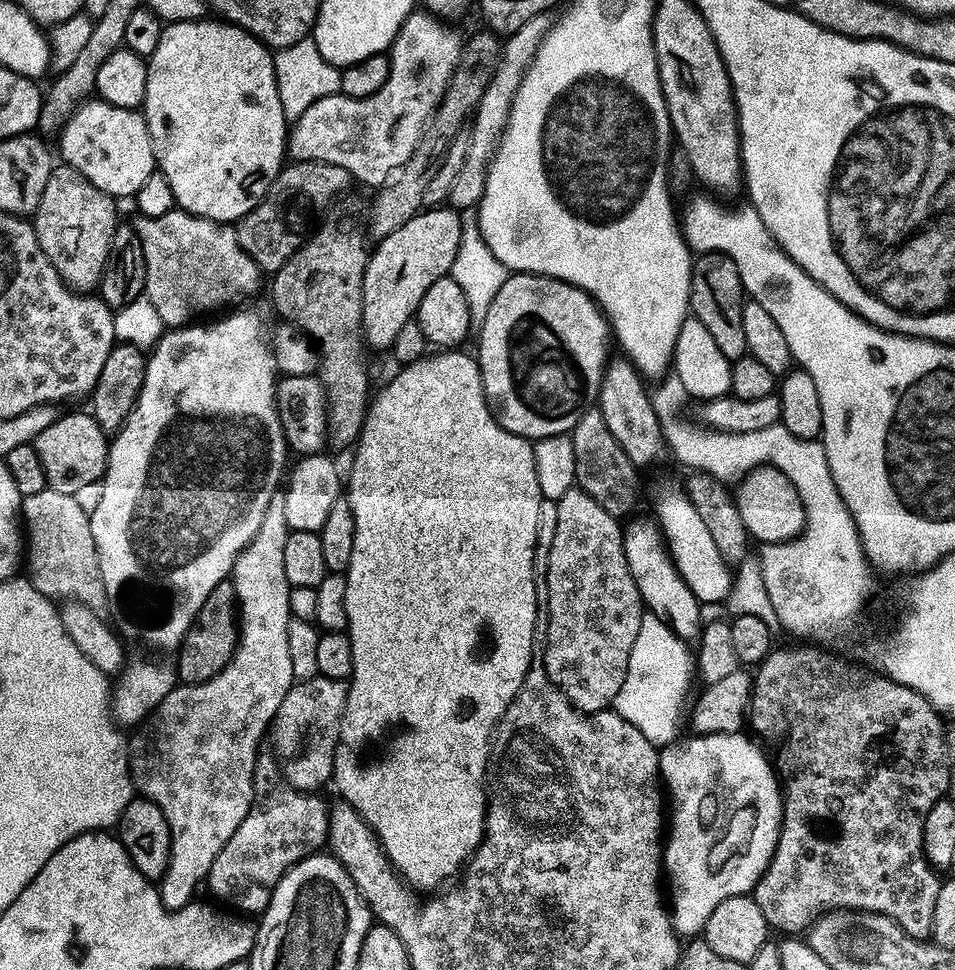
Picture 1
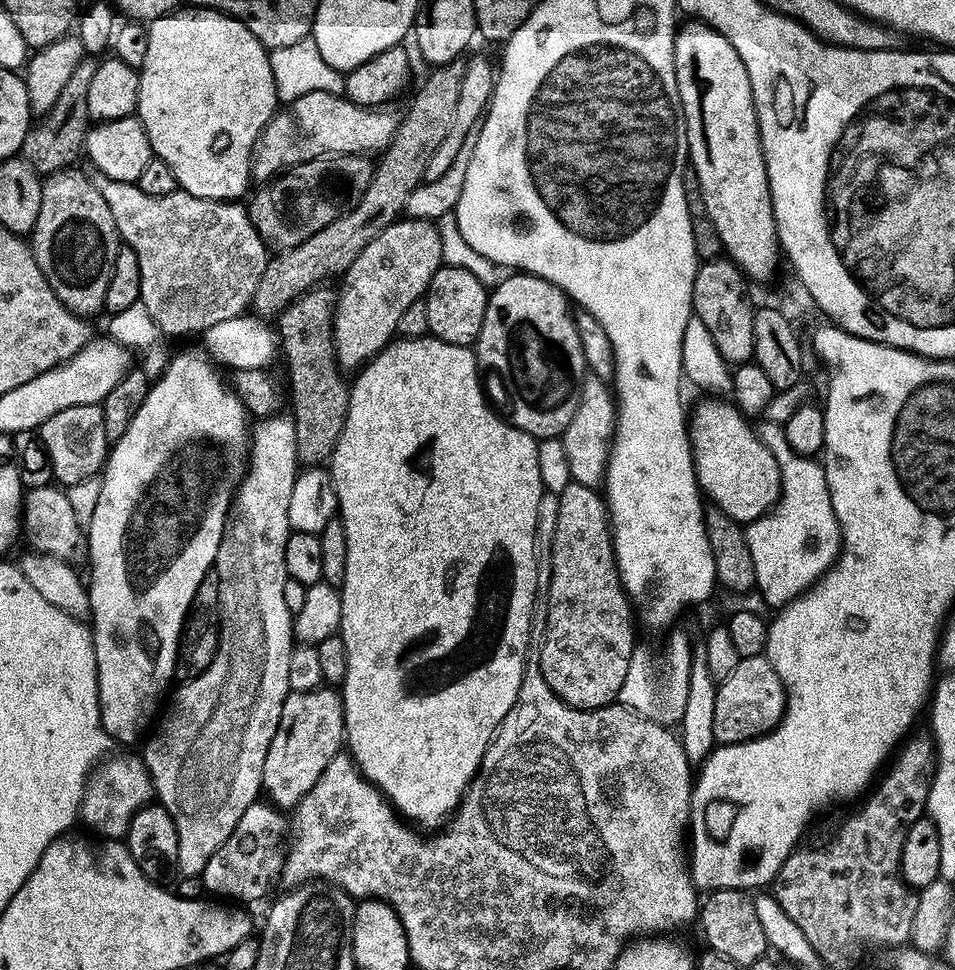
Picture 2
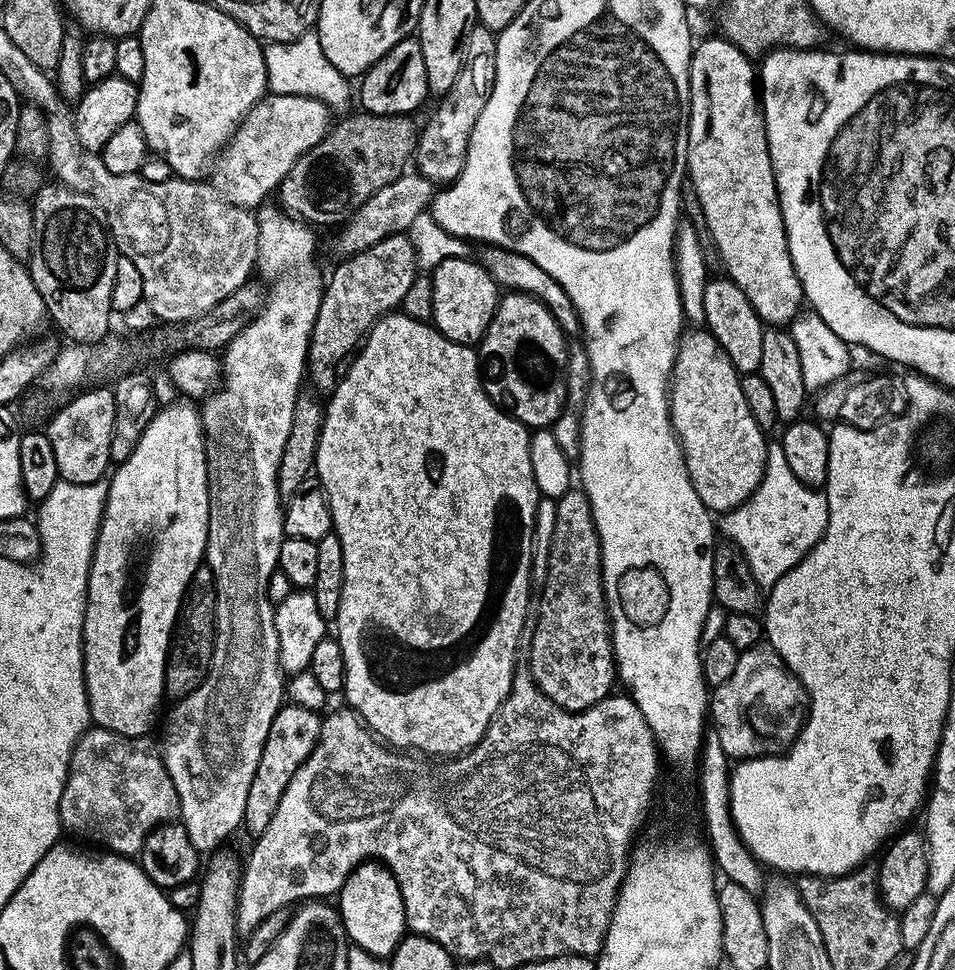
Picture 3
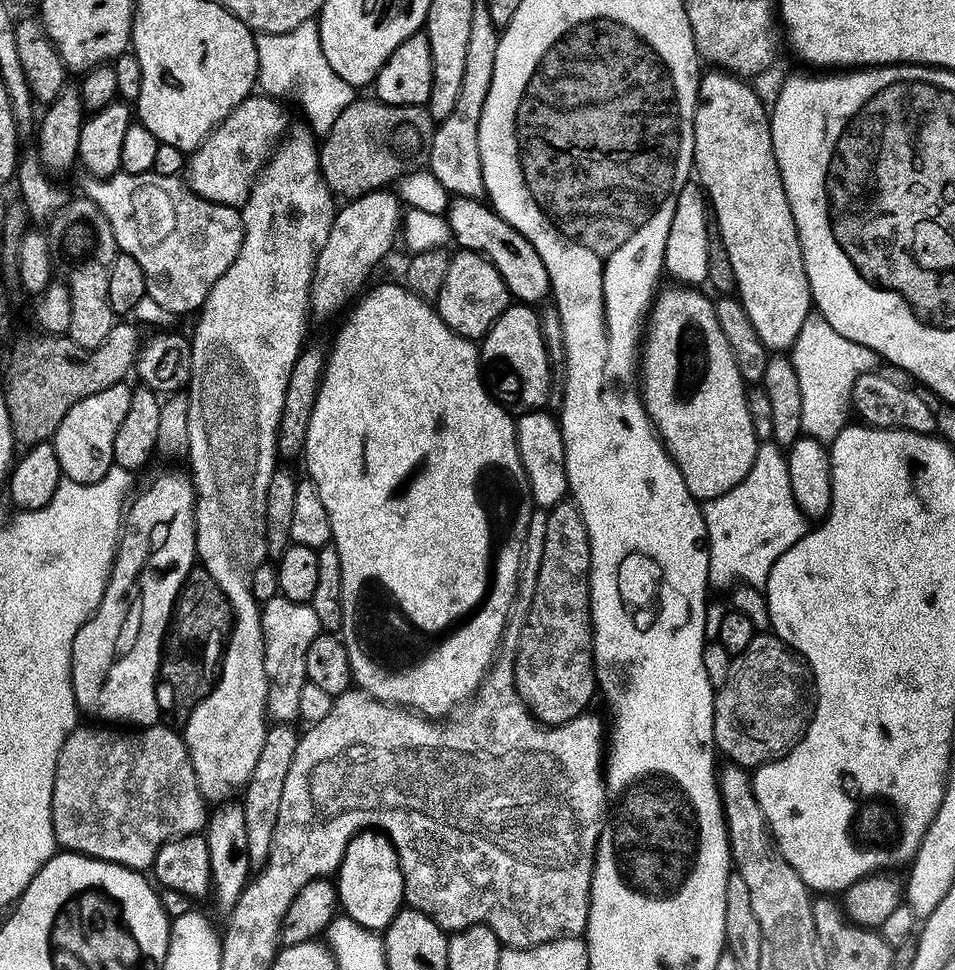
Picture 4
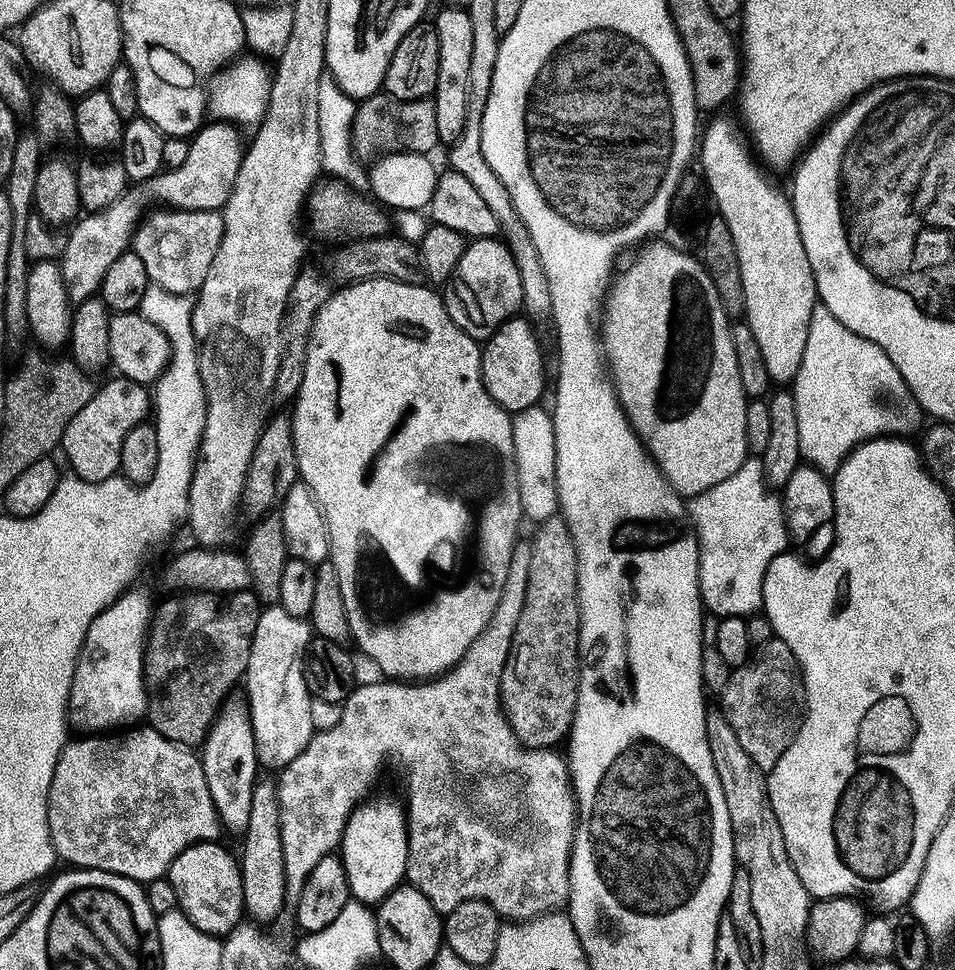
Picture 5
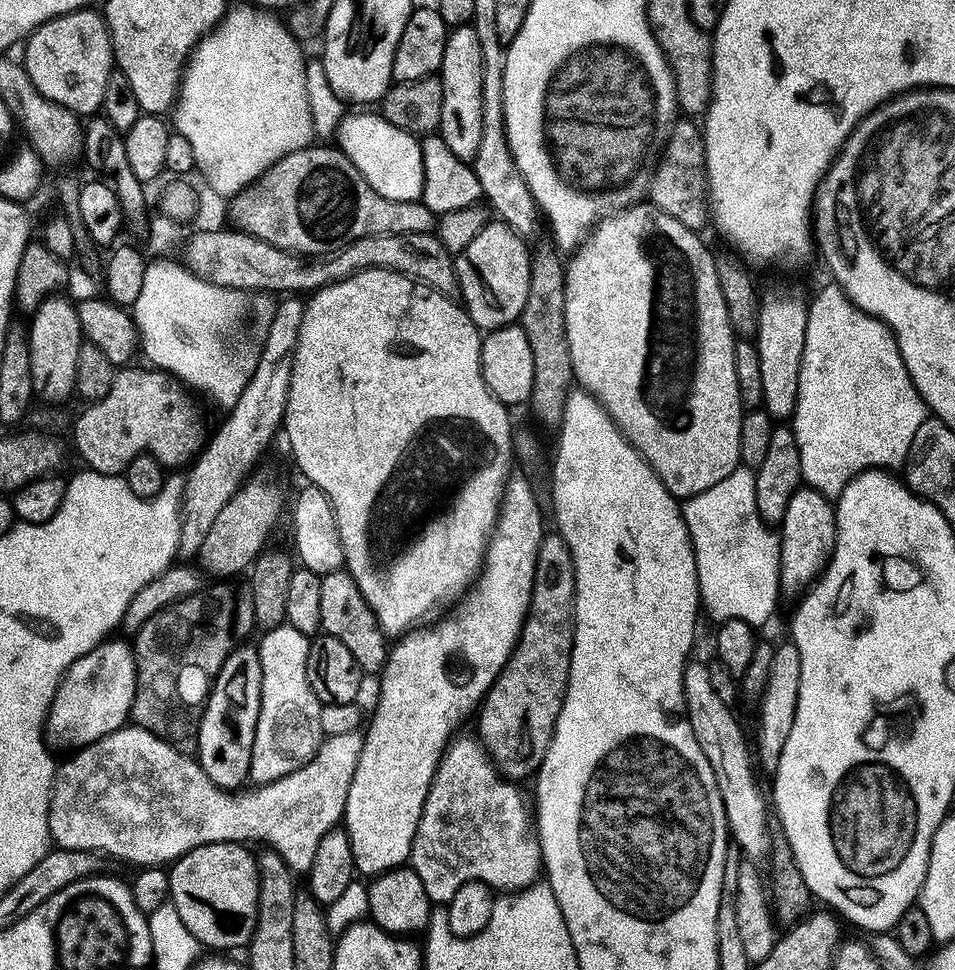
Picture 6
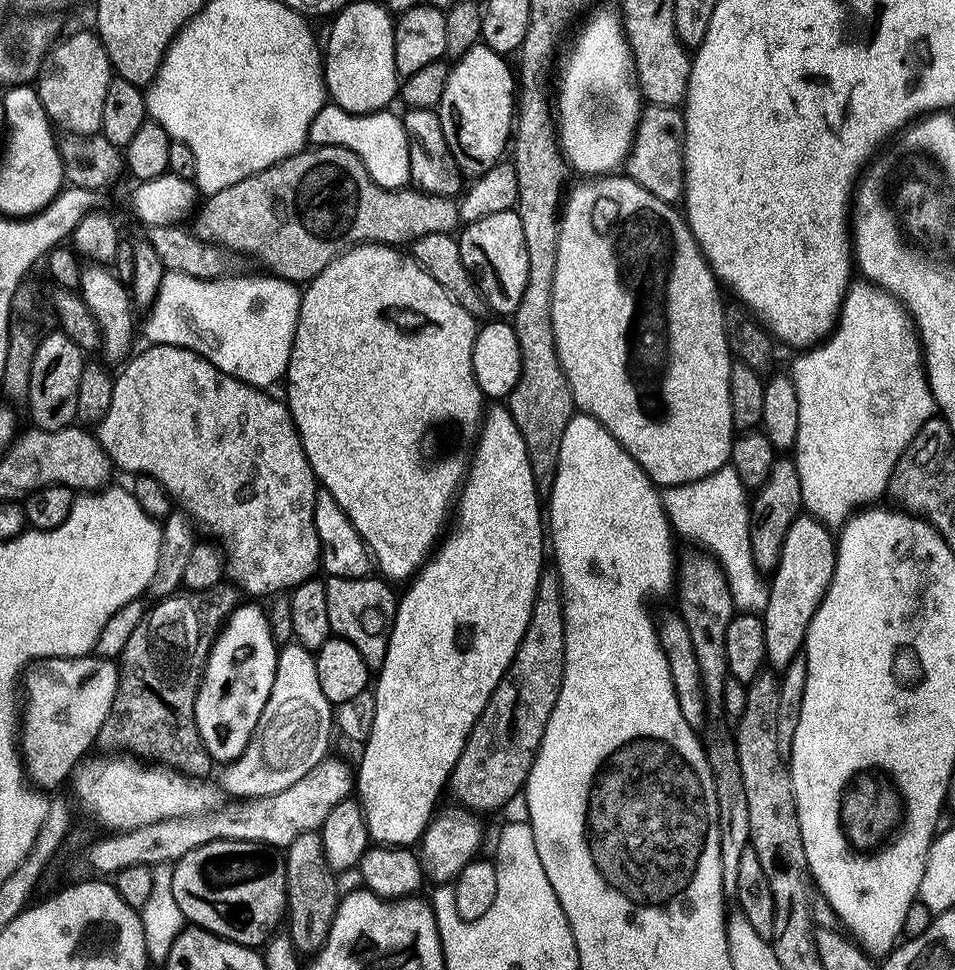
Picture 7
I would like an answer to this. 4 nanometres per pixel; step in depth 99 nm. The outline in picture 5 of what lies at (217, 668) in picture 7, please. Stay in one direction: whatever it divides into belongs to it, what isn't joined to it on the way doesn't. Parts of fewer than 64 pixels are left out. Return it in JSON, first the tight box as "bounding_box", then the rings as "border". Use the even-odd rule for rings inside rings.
{"bounding_box":[199,702,258,837],"border":[[[228,702],[221,707],[208,730],[199,757],[210,798],[214,802],[217,821],[222,825],[223,831],[225,828],[230,835],[243,837],[246,822],[250,822],[252,785],[258,779],[258,757],[256,739],[252,733],[252,717],[248,715],[247,707],[243,703]]]}

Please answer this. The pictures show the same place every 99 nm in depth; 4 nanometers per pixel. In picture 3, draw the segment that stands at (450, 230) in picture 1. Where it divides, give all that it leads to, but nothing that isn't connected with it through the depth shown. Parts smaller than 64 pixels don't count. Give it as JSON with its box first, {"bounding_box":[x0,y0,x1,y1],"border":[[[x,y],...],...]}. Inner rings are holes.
{"bounding_box":[307,234,417,394],"border":[[[404,234],[388,236],[382,242],[344,258],[344,261],[333,270],[332,277],[330,275],[327,277],[324,297],[318,306],[318,318],[314,318],[312,332],[308,335],[307,383],[309,385],[312,383],[318,391],[324,392],[323,394],[331,394],[336,389],[337,380],[341,379],[342,365],[357,351],[358,345],[381,316],[387,316],[401,307],[403,298],[410,290],[411,284],[415,282],[417,275],[416,250],[411,239]]]}

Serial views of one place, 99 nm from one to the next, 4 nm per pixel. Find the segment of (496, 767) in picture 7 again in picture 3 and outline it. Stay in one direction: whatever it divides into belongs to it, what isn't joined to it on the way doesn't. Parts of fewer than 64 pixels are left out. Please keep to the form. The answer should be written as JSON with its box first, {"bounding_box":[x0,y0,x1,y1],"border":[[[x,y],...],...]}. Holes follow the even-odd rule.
{"bounding_box":[526,486,617,712],"border":[[[579,486],[555,497],[554,538],[550,538],[550,554],[546,582],[540,596],[540,617],[528,644],[526,663],[536,687],[558,707],[568,712],[584,712],[594,708],[613,691],[612,680],[617,679],[616,658],[612,655],[612,626],[608,618],[608,604],[604,601],[604,575],[600,569],[600,539],[594,522],[588,495]]]}

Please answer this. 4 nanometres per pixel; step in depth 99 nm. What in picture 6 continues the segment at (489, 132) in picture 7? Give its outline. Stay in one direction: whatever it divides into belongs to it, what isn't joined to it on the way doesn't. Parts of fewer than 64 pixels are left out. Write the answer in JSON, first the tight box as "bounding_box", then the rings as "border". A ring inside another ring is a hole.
{"bounding_box":[438,26,482,161],"border":[[[456,26],[449,31],[438,75],[442,82],[442,118],[438,134],[458,158],[475,161],[482,142],[482,42],[478,42],[478,34],[472,27]]]}

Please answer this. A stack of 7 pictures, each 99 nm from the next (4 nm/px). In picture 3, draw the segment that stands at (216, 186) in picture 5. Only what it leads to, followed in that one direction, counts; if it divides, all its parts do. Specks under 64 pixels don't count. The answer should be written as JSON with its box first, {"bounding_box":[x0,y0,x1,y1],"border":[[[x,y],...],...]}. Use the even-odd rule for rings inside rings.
{"bounding_box":[219,94,329,210],"border":[[[294,94],[265,95],[241,120],[236,133],[223,149],[219,161],[220,193],[239,208],[256,210],[275,188],[283,185],[294,162],[328,135],[328,116],[329,108],[314,98]]]}

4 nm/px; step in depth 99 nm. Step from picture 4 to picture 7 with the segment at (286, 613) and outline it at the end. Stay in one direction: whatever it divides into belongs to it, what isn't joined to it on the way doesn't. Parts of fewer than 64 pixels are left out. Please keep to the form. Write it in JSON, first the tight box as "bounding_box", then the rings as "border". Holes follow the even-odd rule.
{"bounding_box":[219,644,334,798],"border":[[[301,644],[283,645],[276,657],[276,673],[274,686],[270,690],[270,698],[262,710],[262,718],[258,718],[258,726],[246,746],[246,750],[231,764],[225,764],[219,769],[219,787],[229,792],[232,798],[251,798],[253,796],[273,796],[298,782],[298,778],[306,778],[318,762],[329,755],[328,739],[334,735],[334,706],[322,694],[322,686],[318,686],[316,657]]]}

